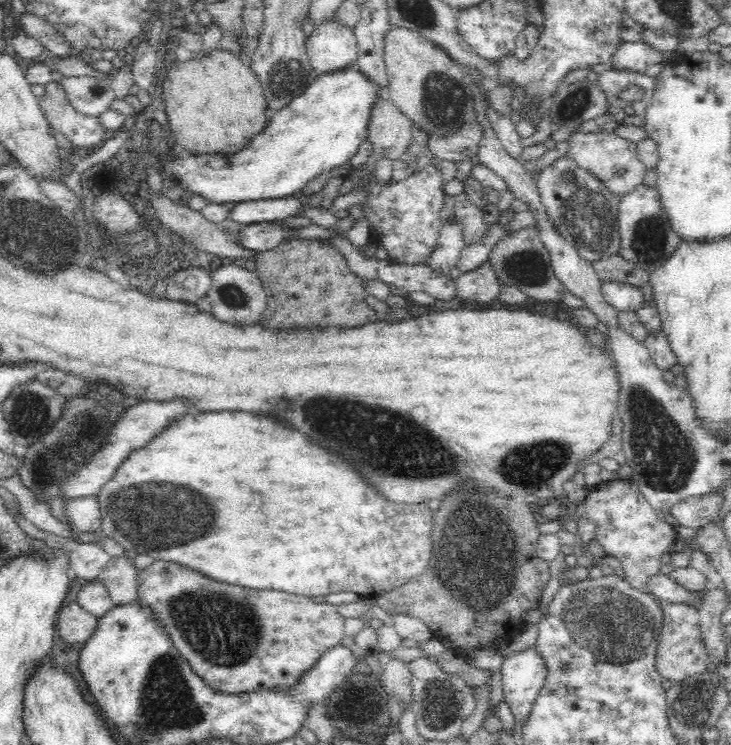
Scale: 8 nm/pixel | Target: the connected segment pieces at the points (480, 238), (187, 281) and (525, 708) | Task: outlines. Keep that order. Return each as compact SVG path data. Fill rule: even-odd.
M460 192L453 198L455 211L453 220L461 230L462 242L465 246L473 246L484 242L493 227L488 228L482 208L474 206L470 202L470 198L466 196L466 192Z
M186 268L174 272L166 278L167 293L170 300L196 304L199 298L207 296L211 287L210 270L200 268Z
M535 647L510 654L501 663L504 700L516 722L526 726L533 703L542 691L547 676L544 660Z

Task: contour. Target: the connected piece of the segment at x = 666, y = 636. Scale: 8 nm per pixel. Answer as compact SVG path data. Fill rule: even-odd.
M678 603L662 604L665 619L657 644L655 667L664 681L674 685L690 676L707 672L710 658L704 644L697 608L681 606Z

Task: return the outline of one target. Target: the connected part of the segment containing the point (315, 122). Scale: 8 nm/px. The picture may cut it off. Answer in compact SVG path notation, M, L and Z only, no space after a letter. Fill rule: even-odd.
M355 68L336 75L320 75L309 90L289 106L271 113L262 132L250 138L250 142L236 152L189 153L186 149L173 146L170 142L166 154L158 156L157 166L163 178L174 182L175 189L191 196L202 196L210 204L232 204L250 200L288 199L300 194L309 180L322 172L331 170L343 163L350 163L363 141L368 141L368 120L373 100L378 98L378 89Z

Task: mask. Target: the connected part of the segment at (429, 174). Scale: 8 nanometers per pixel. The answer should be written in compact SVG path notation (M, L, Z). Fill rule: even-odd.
M430 162L422 172L413 174L404 180L384 180L384 182L376 182L374 171L368 171L360 177L351 188L352 192L364 192L366 198L362 200L362 204L358 204L360 210L364 212L364 220L370 226L369 244L380 248L384 248L388 253L388 259L392 263L422 265L434 250L440 229L442 228L443 220L440 219L442 213L444 195L442 185L441 172Z

